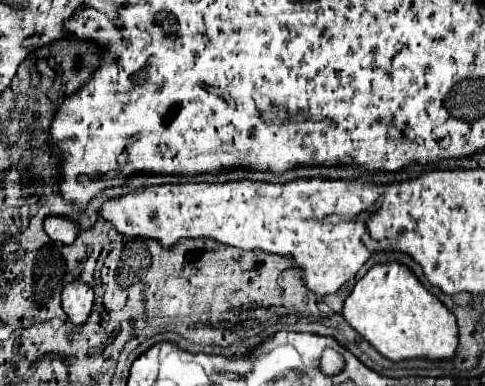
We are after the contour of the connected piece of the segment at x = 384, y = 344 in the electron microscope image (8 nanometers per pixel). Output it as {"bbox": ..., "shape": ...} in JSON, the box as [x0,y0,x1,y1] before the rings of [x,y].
{"bbox":[343,263,459,361],"shape":[[[385,263],[371,267],[361,277],[343,305],[345,321],[361,333],[383,357],[391,361],[403,359],[453,359],[459,345],[459,329],[455,315],[431,295],[419,279],[401,263]]]}

